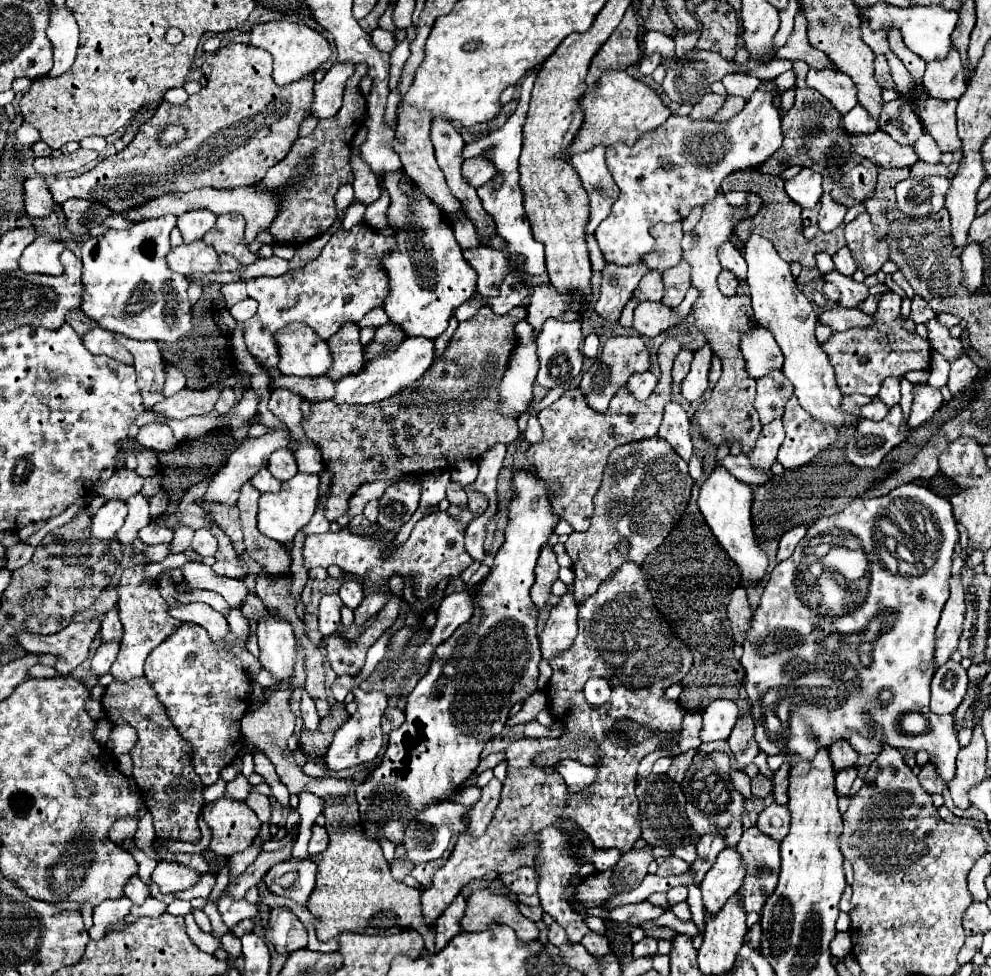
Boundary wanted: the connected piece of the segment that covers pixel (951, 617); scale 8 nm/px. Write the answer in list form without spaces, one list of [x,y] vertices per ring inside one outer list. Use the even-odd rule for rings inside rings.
[[[958,577],[950,579],[950,599],[944,605],[940,623],[936,627],[936,649],[934,649],[934,667],[944,665],[958,647],[964,621],[964,587]]]

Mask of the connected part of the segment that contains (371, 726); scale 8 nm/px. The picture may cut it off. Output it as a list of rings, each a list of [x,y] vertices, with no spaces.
[[[354,687],[352,693],[354,693],[354,699],[358,703],[358,711],[336,731],[334,741],[328,747],[326,765],[332,771],[342,771],[342,769],[356,767],[356,765],[362,765],[362,763],[368,763],[368,761],[376,759],[376,755],[378,755],[378,751],[384,743],[380,721],[382,721],[382,713],[384,713],[388,697],[384,695],[384,691],[370,693],[370,691],[360,691],[360,687]]]

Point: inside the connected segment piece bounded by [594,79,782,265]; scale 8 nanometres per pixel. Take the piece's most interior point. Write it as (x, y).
(668, 171)

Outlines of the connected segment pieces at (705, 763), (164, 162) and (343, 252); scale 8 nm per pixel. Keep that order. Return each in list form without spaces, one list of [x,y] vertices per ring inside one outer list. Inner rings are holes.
[[[720,749],[712,753],[702,753],[694,757],[686,777],[682,781],[686,795],[686,815],[696,835],[704,833],[724,833],[724,845],[734,847],[742,835],[742,817],[746,813],[746,799],[734,789],[730,781],[730,763],[728,755]]]
[[[230,43],[222,49],[218,49],[214,55],[210,55],[202,71],[208,79],[208,85],[200,89],[196,95],[190,95],[188,101],[180,107],[174,107],[166,101],[158,107],[152,119],[148,119],[134,141],[120,153],[104,159],[98,163],[92,171],[80,175],[80,177],[56,177],[54,183],[50,185],[50,193],[54,201],[60,205],[66,199],[80,197],[88,201],[98,201],[106,205],[112,211],[122,211],[130,209],[136,205],[142,205],[144,201],[152,197],[160,197],[164,193],[174,193],[174,191],[190,191],[196,187],[218,187],[218,189],[234,189],[234,187],[244,187],[244,185],[254,185],[260,181],[266,171],[282,161],[292,143],[298,139],[298,129],[302,121],[310,115],[312,107],[312,87],[314,87],[314,77],[302,77],[300,81],[278,87],[272,81],[272,55],[266,49],[254,47],[254,45],[242,45],[242,43]],[[166,125],[184,125],[188,135],[182,143],[172,145],[172,147],[160,147],[156,145],[156,135],[162,127]]]
[[[366,223],[342,229],[330,237],[322,253],[302,269],[290,271],[280,277],[258,277],[248,281],[248,295],[258,301],[254,317],[244,321],[244,339],[248,351],[264,363],[266,369],[278,365],[280,353],[274,335],[290,323],[304,323],[312,327],[320,339],[330,339],[340,325],[358,323],[368,311],[382,307],[388,293],[388,275],[382,259],[396,247],[396,239],[376,233]]]

